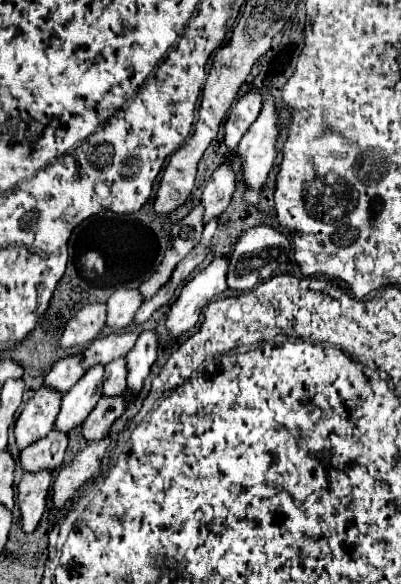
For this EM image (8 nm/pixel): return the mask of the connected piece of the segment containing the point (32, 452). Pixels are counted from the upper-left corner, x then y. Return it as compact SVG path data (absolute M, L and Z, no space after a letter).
M51 430L49 436L37 440L37 444L31 444L21 452L21 468L23 472L37 474L37 472L55 472L63 466L63 456L67 448L67 436L61 436L61 432Z

